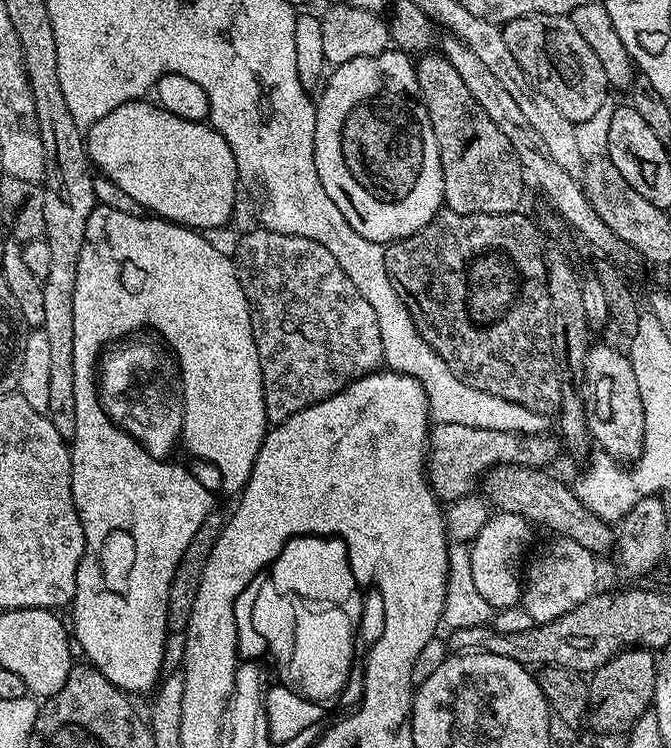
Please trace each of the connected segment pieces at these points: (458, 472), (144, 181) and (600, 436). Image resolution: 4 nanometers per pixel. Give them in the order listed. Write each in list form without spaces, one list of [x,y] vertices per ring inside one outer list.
[[[435,423],[429,431],[429,451],[426,474],[429,487],[441,503],[449,504],[471,495],[480,477],[499,464],[522,464],[528,467],[547,467],[560,452],[559,441],[545,433],[518,434],[488,430],[465,424]]]
[[[148,98],[131,100],[118,106],[118,110],[110,110],[104,118],[98,118],[98,122],[87,129],[86,147],[88,159],[99,175],[110,178],[118,190],[126,190],[126,194],[130,194],[130,198],[134,198],[134,202],[138,202],[141,209],[147,210],[153,217],[174,224],[184,225],[184,218],[188,218],[192,212],[190,208],[194,208],[192,204],[200,202],[196,196],[200,184],[222,184],[224,196],[228,196],[228,192],[238,192],[238,182],[232,179],[232,165],[236,159],[226,138],[222,138],[211,123],[175,116]]]
[[[606,344],[593,345],[588,351],[585,377],[591,372],[595,372],[595,378],[588,416],[590,435],[597,447],[617,463],[633,463],[644,449],[645,410],[629,357]]]

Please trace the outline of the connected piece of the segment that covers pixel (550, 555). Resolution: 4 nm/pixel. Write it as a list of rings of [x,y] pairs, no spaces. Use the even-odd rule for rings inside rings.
[[[551,537],[527,561],[520,604],[536,624],[548,624],[595,595],[598,574],[595,555],[568,537]]]

